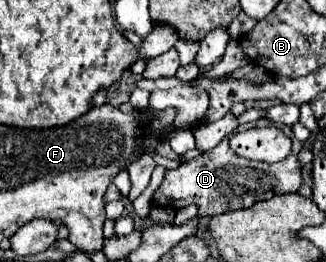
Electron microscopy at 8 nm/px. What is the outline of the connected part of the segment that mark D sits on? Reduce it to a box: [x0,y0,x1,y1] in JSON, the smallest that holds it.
[154,137,302,217]

